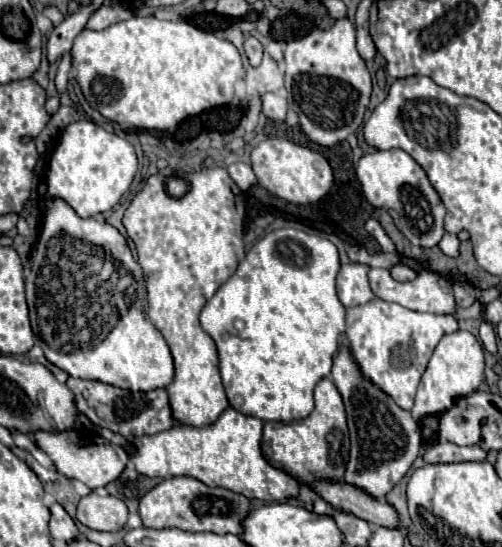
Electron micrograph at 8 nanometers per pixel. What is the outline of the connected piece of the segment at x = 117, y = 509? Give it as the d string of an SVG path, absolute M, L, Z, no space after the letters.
M91 491L77 505L77 519L97 531L119 531L127 523L127 505L111 495Z

